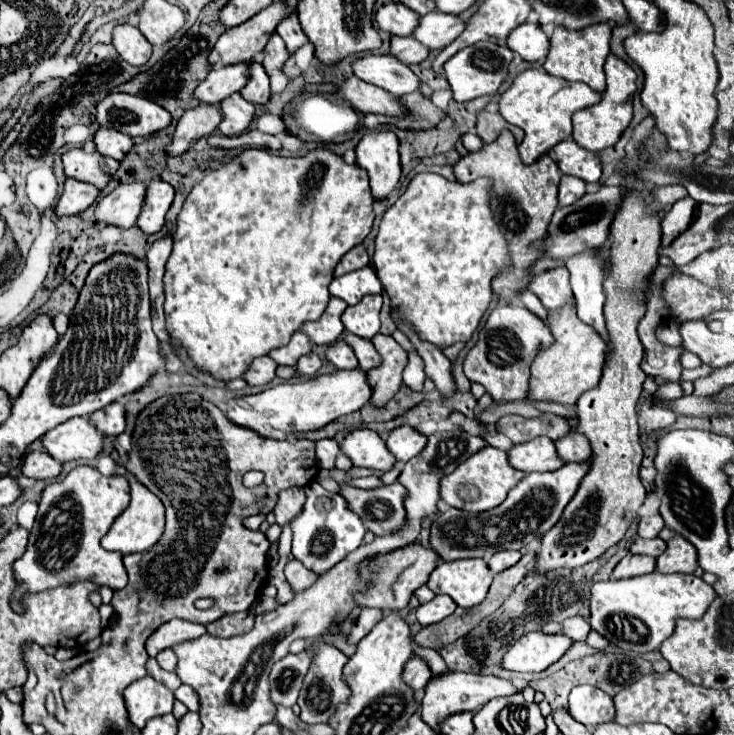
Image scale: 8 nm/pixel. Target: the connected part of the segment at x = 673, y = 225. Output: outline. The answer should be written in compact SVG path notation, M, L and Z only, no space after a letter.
M686 196L666 212L666 216L662 218L662 246L672 244L676 236L692 224L694 210L696 210L696 202L690 196Z

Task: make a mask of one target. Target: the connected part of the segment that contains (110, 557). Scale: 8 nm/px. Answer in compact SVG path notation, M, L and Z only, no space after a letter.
M78 466L68 476L64 476L60 482L52 482L44 488L42 502L36 514L36 522L30 530L30 540L26 552L14 562L16 580L20 582L18 592L12 596L12 608L16 612L22 612L20 594L24 592L40 592L48 590L60 584L72 584L78 580L92 580L94 584L110 586L112 590L120 590L126 584L126 570L122 564L120 552L108 552L100 546L102 536L108 532L112 522L128 508L130 502L130 484L124 476L104 476L92 466Z

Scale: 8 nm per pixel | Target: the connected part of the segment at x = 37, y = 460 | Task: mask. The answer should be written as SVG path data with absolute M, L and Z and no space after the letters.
M30 452L22 464L22 474L34 480L50 480L58 476L60 470L62 470L62 464L56 462L46 452Z

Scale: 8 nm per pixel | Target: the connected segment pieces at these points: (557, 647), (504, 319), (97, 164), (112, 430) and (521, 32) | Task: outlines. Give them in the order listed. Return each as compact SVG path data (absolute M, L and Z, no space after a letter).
M528 632L520 636L518 642L514 642L514 646L504 654L502 666L516 672L542 672L558 662L570 646L572 638L562 632Z
M498 304L484 328L478 334L478 342L464 358L464 374L470 382L478 382L494 400L522 400L528 396L530 364L540 346L548 346L552 334L548 326L530 310L514 304Z
M68 150L62 156L64 174L68 178L78 178L80 182L88 182L102 190L112 174L118 170L118 162L114 158L106 158L98 152L84 152L84 150Z
M120 402L108 404L104 406L104 410L96 410L96 414L90 414L88 420L92 422L92 426L96 426L102 434L106 436L118 436L124 432L126 422L124 422L126 410Z
M524 22L516 26L508 34L506 46L528 62L542 62L550 48L548 36L542 32L540 24L532 24L532 22Z

